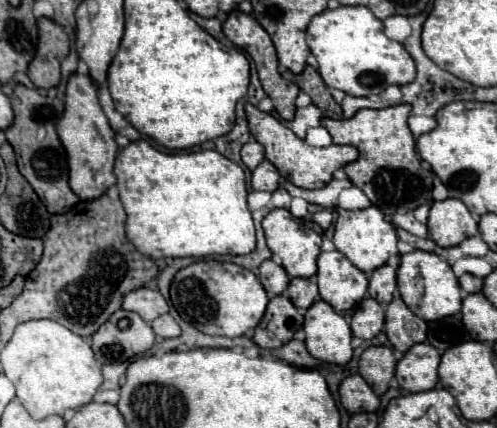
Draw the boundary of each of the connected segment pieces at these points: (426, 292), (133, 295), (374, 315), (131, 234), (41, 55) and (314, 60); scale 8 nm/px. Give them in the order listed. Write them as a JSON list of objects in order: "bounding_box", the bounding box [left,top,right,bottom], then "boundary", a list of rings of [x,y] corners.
[{"bounding_box":[397,250,461,320],"boundary":[[[413,250],[409,254],[401,254],[401,264],[397,268],[397,288],[403,302],[407,302],[407,308],[413,314],[419,314],[423,320],[439,320],[461,310],[461,288],[457,276],[453,274],[449,262],[433,252]]]},{"bounding_box":[123,288,169,322],"boundary":[[[137,288],[125,296],[123,310],[131,310],[139,314],[145,322],[153,322],[157,316],[169,312],[169,306],[165,298],[159,294],[159,290]]]},{"bounding_box":[351,298,385,340],"boundary":[[[365,298],[351,318],[351,332],[357,338],[369,340],[381,332],[385,324],[385,312],[373,298]]]},{"bounding_box":[115,140,255,260],"boundary":[[[135,140],[123,148],[115,160],[115,176],[119,198],[127,212],[125,232],[129,242],[151,260],[159,258],[195,259],[212,258],[216,255],[245,255],[255,250],[255,228],[251,212],[247,208],[247,186],[243,168],[215,150],[165,154],[147,144]]]},{"bounding_box":[27,18,69,88],"boundary":[[[39,18],[39,40],[35,58],[29,62],[27,76],[37,88],[53,88],[59,84],[61,72],[59,66],[69,52],[69,36],[65,34],[63,26],[49,18]]]},{"bounding_box":[307,6,415,96],"boundary":[[[339,6],[335,10],[325,10],[313,16],[307,26],[307,44],[310,49],[307,65],[319,71],[323,82],[329,88],[343,90],[349,96],[373,96],[373,94],[381,94],[391,84],[403,86],[415,80],[413,58],[407,54],[407,50],[403,50],[399,42],[385,36],[383,22],[375,18],[367,6]]]}]

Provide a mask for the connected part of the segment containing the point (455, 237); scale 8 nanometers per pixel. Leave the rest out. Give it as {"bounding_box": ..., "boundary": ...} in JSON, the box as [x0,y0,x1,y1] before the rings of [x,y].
{"bounding_box":[427,198,479,248],"boundary":[[[457,198],[433,202],[429,210],[427,228],[431,240],[443,248],[457,246],[465,238],[475,236],[479,232],[475,218],[467,210],[467,206]]]}

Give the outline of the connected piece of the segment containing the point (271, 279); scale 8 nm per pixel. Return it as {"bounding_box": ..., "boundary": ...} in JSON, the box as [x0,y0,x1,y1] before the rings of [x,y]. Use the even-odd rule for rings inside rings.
{"bounding_box":[259,260,289,296],"boundary":[[[265,260],[259,266],[259,280],[261,280],[263,288],[267,290],[267,294],[271,294],[271,296],[283,294],[287,290],[287,286],[289,286],[287,272],[283,270],[283,266],[279,266],[273,260]]]}

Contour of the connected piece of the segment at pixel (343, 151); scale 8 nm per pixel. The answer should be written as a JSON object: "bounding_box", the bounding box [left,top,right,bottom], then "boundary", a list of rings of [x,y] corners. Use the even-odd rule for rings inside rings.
{"bounding_box":[245,104,359,188],"boundary":[[[245,104],[245,112],[247,112],[247,122],[249,122],[251,134],[265,148],[265,158],[279,170],[279,174],[283,174],[287,180],[293,180],[293,184],[299,188],[321,188],[321,186],[325,186],[333,178],[335,170],[343,168],[345,164],[353,162],[359,156],[359,152],[353,146],[331,144],[327,148],[313,148],[305,140],[297,138],[273,114],[261,112],[253,104]]]}

